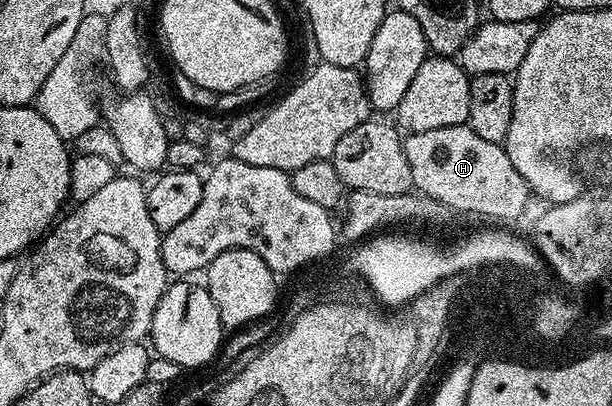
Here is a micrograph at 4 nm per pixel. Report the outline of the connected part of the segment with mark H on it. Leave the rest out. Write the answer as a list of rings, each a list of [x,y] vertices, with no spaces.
[[[469,124],[432,128],[432,132],[406,134],[402,140],[408,168],[412,168],[412,186],[417,193],[444,204],[450,211],[463,210],[482,218],[499,218],[499,223],[510,224],[522,214],[532,195],[528,184],[508,160],[505,145],[476,136]]]

